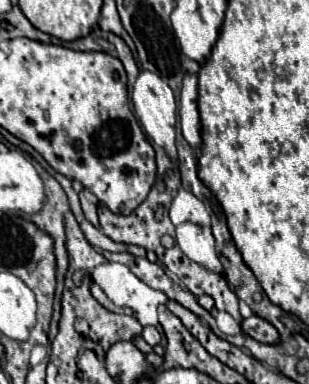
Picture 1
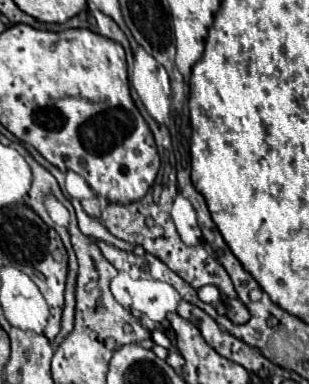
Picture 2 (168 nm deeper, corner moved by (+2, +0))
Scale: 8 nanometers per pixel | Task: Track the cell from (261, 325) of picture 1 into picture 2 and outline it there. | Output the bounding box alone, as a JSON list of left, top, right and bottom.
[225,298,249,324]

